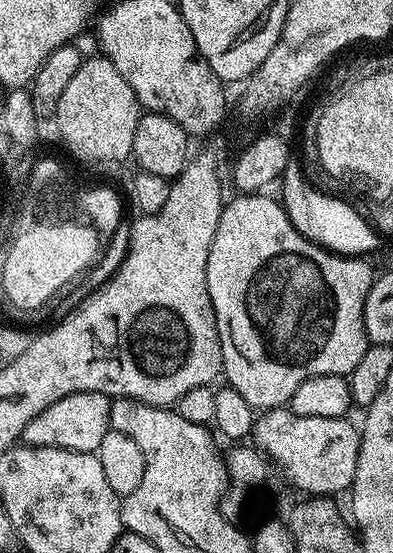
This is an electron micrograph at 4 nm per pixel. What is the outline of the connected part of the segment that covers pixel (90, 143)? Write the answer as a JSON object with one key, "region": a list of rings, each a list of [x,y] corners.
{"region":[[[92,55],[81,60],[78,71],[62,91],[60,125],[76,153],[96,157],[120,157],[127,162],[134,147],[134,131],[142,112],[139,99],[130,83],[118,75],[118,67],[103,55]]]}

